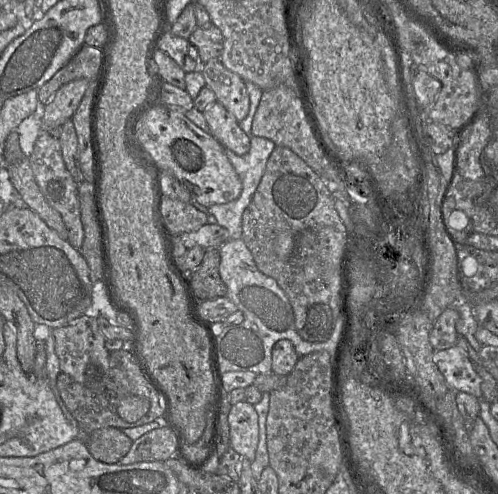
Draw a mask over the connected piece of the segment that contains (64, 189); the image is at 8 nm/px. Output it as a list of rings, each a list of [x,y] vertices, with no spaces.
[[[42,132],[37,138],[33,151],[29,156],[35,181],[44,198],[58,211],[68,230],[68,242],[76,249],[81,248],[84,240],[84,229],[81,221],[78,187],[73,176],[65,166],[59,139],[54,138],[48,132]]]

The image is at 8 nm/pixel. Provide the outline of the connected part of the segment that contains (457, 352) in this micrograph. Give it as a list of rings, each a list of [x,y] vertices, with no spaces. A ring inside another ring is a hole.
[[[458,345],[435,351],[433,361],[450,388],[456,392],[471,394],[477,399],[482,397],[482,378],[476,372],[473,362]]]

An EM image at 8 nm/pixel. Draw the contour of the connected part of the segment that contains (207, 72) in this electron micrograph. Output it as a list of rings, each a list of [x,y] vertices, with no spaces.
[[[212,59],[200,66],[206,86],[213,91],[217,102],[238,122],[245,119],[249,113],[250,100],[242,78],[225,68],[219,59]]]

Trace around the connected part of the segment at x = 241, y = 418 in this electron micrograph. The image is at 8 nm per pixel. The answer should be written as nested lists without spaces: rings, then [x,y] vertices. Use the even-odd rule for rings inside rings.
[[[238,402],[231,406],[228,415],[230,446],[251,462],[255,458],[258,444],[258,414],[254,405]]]

